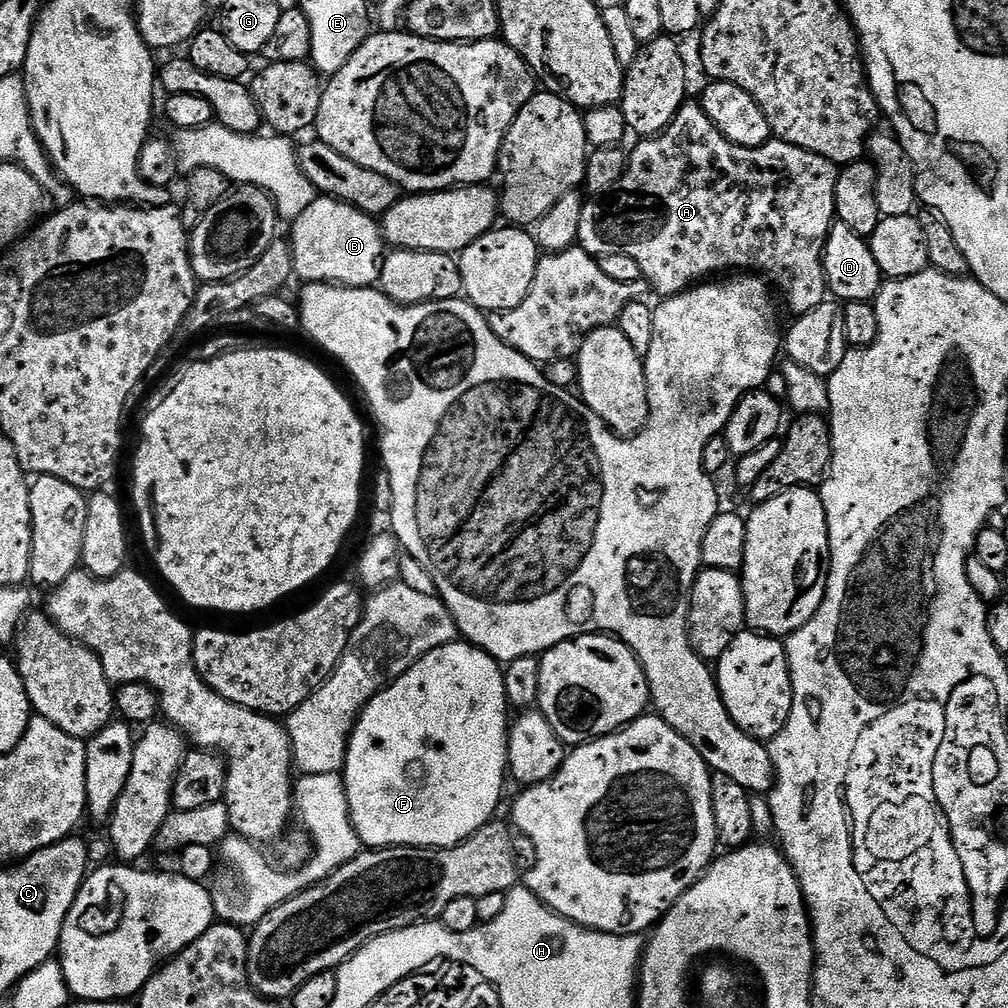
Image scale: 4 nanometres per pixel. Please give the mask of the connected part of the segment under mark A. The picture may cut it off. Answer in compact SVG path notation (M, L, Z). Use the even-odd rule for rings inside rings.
M685 102L677 110L676 117L663 133L641 139L638 144L640 145L636 149L631 149L628 168L624 172L624 177L617 182L616 187L611 192L589 199L585 203L581 216L579 247L589 250L604 248L600 250L607 250L614 254L630 254L630 258L634 258L634 262L638 262L641 277L645 281L648 279L649 286L660 295L660 298L686 292L689 288L715 277L712 276L715 272L724 272L727 268L745 268L743 270L745 273L759 274L775 291L777 288L784 295L789 310L796 316L804 316L810 310L817 308L819 304L825 303L829 290L824 273L824 247L836 220L834 190L836 189L837 165L831 164L826 158L822 158L810 150L802 150L798 146L775 138L757 148L738 146L724 137L722 130L718 130L718 126L714 126L714 122L710 122L704 109L696 102Z

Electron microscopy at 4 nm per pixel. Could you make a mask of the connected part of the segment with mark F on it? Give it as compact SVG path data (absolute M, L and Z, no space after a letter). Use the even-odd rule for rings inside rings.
M453 642L441 648L430 650L430 654L426 654L418 662L414 662L414 666L407 668L398 679L393 680L388 687L377 692L374 699L360 713L356 721L356 726L352 729L351 736L348 737L348 757L344 763L344 771L342 773L344 785L346 786L346 794L348 795L350 818L352 819L352 825L358 834L361 845L368 850L375 850L377 848L452 848L455 844L460 844L463 840L468 840L479 828L489 823L495 817L492 815L495 814L496 807L500 804L500 795L504 792L504 776L506 780L506 773L508 772L508 729L510 727L510 715L508 716L508 712L510 713L510 705L506 698L506 686L504 685L504 674L501 665L493 656L489 656L487 652L483 652L475 644L469 644L467 642Z

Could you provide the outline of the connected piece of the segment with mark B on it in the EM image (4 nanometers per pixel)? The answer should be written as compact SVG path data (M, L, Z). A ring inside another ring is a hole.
M320 196L296 220L291 221L292 270L301 276L304 284L335 284L342 288L371 288L380 279L386 255L386 241L381 228L373 217L366 215L352 204L343 204L331 196Z

